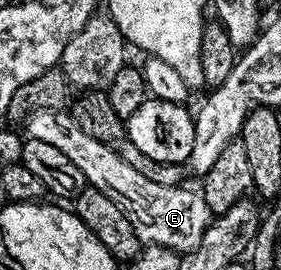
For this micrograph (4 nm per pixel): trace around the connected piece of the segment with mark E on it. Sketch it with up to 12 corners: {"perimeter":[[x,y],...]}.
{"perimeter":[[65,111],[25,135],[56,146],[134,223],[143,245],[185,254],[212,223],[201,191],[160,186]]}

